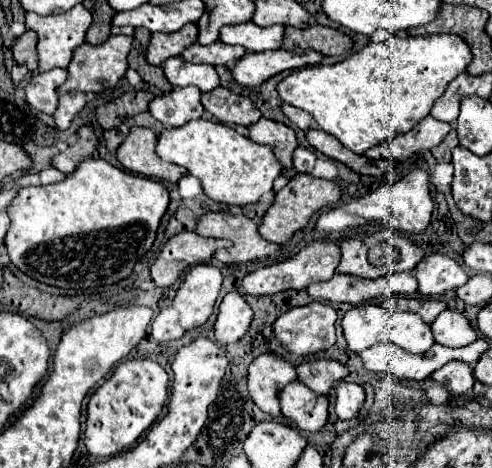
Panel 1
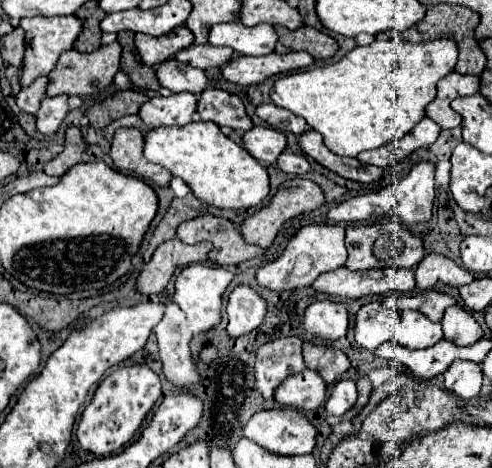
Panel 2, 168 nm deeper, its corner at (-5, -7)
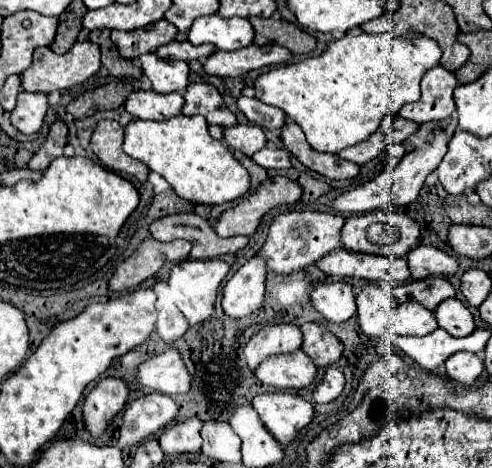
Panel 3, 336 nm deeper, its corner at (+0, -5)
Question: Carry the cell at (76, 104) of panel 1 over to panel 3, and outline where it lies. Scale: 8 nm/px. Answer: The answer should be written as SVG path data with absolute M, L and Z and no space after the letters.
M21 91L17 95L17 105L11 111L11 125L25 135L39 133L45 113L47 113L47 95Z

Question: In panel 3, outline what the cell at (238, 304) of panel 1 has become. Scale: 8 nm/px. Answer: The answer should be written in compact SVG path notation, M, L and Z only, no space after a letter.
M255 253L225 283L223 287L225 313L233 319L241 319L245 315L255 313L263 303L265 277L267 277L265 257L261 253Z

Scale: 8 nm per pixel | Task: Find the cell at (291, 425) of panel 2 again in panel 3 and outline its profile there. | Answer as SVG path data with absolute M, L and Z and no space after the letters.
M261 393L251 401L279 443L289 443L313 419L313 405L295 393Z

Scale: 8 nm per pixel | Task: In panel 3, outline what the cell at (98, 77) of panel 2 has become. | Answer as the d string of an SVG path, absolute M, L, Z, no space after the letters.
M85 41L85 43L75 43L65 55L57 55L47 47L35 47L33 51L33 63L29 65L29 69L25 69L19 77L21 77L21 87L25 91L39 91L39 93L51 93L51 91L61 91L73 85L83 83L85 79L93 77L99 67L101 53L99 53L99 45Z

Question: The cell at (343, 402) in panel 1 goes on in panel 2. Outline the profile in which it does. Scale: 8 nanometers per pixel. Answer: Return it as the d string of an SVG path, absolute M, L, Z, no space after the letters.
M338 381L332 387L332 393L326 401L326 411L332 415L344 415L354 407L356 399L358 399L356 383L354 381Z

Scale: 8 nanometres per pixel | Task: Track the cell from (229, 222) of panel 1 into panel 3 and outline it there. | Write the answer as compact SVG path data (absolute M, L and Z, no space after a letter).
M179 213L155 219L149 225L149 233L157 241L191 241L193 249L189 253L189 259L213 259L221 255L231 255L247 245L247 237L241 235L227 239L219 237L217 233L213 233L209 223L195 213Z

